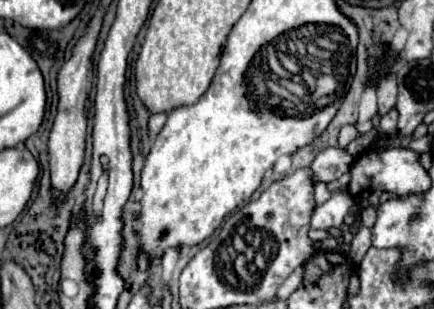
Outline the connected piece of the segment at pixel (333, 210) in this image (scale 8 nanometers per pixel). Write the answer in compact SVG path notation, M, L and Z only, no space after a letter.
M334 192L332 198L328 202L324 202L322 206L318 206L312 212L312 222L310 226L316 230L330 230L330 228L340 228L344 222L344 216L348 214L350 206L352 206L352 196L348 194L340 194Z

